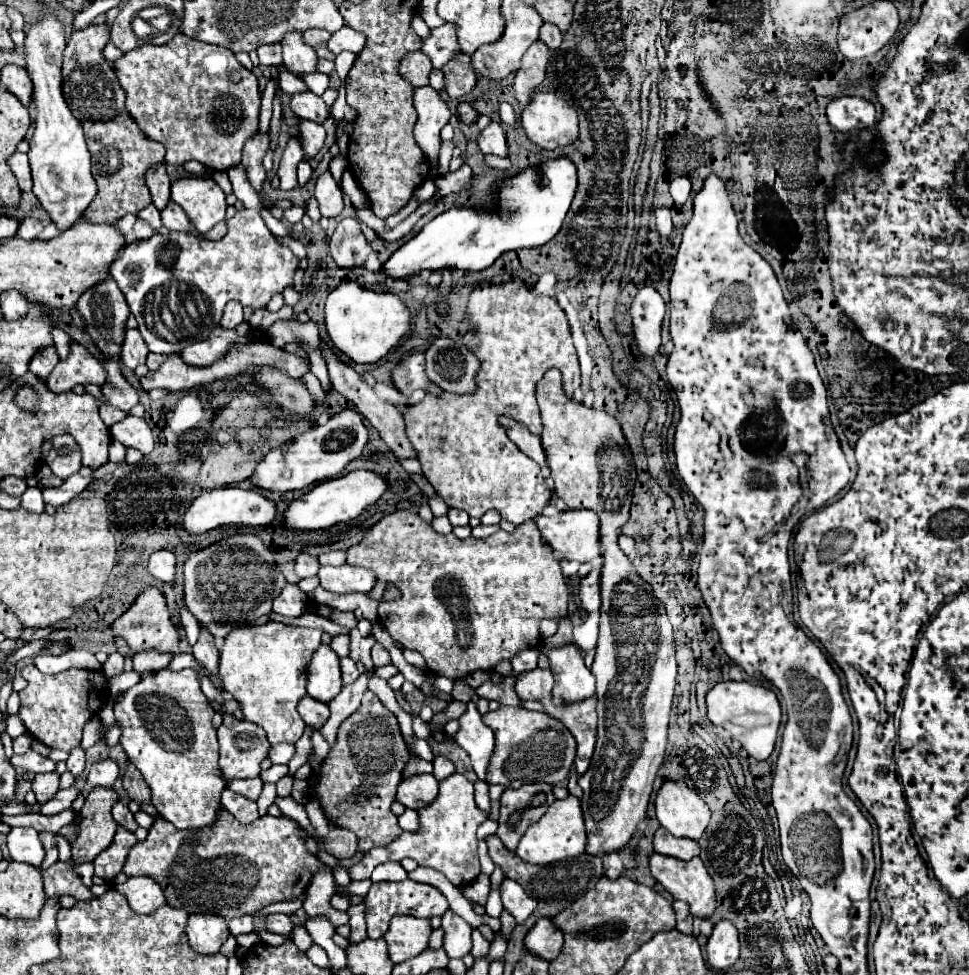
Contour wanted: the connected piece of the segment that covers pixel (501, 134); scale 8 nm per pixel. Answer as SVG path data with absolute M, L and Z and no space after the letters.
M491 123L487 129L479 133L479 149L487 155L497 155L497 157L509 157L509 147L505 139L505 131L501 129L499 123Z

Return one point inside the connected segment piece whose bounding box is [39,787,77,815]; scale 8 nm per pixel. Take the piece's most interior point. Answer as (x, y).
(63, 799)

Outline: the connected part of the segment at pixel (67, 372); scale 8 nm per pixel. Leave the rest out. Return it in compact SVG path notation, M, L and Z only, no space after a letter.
M71 341L71 351L67 359L55 365L51 375L47 377L47 385L55 393L63 393L63 391L71 391L79 383L81 385L89 385L89 383L103 385L103 379L105 379L105 369L99 363L99 359L95 359L79 343Z

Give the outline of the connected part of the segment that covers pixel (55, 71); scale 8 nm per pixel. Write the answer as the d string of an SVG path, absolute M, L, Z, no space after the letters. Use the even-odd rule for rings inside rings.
M47 15L43 21L31 25L25 37L27 71L33 79L33 103L37 105L35 133L29 151L33 193L61 231L75 225L97 195L97 183L91 173L91 157L83 139L83 129L71 115L61 93L61 63L65 45L63 27L53 15Z

